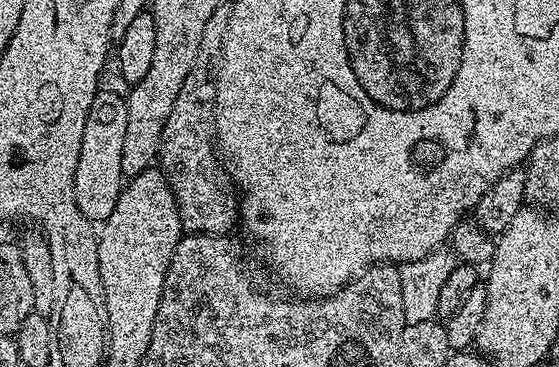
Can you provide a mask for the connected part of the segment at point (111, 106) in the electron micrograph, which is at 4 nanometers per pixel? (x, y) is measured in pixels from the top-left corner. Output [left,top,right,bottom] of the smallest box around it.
[75,90,127,225]

